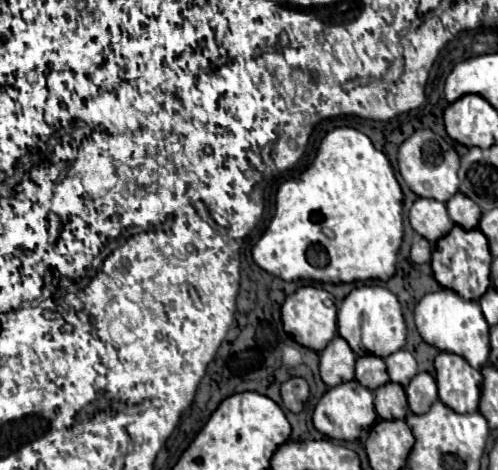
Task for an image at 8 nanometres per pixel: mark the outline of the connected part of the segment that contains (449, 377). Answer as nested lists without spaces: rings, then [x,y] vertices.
[[[440,351],[434,359],[438,397],[456,413],[474,413],[478,409],[482,373],[464,357]]]

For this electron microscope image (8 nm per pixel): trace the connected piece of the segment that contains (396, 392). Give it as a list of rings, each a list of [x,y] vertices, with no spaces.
[[[386,383],[374,391],[374,405],[382,419],[404,419],[408,413],[406,393],[396,383]]]

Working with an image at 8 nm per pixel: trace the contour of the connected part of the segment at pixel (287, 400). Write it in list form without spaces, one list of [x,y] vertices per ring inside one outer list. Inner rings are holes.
[[[300,377],[288,379],[286,383],[282,383],[282,399],[288,411],[300,413],[304,407],[304,401],[308,399],[308,383]]]

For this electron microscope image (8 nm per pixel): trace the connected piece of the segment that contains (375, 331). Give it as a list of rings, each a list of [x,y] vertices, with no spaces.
[[[364,285],[352,289],[338,309],[338,333],[348,341],[348,345],[358,357],[388,357],[396,349],[402,349],[406,343],[406,323],[396,295],[378,285]]]

